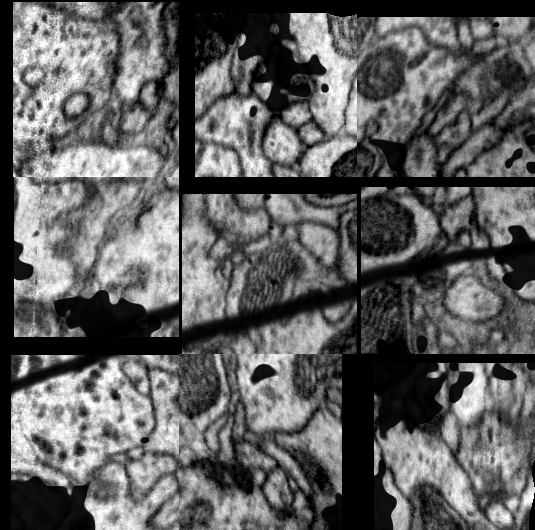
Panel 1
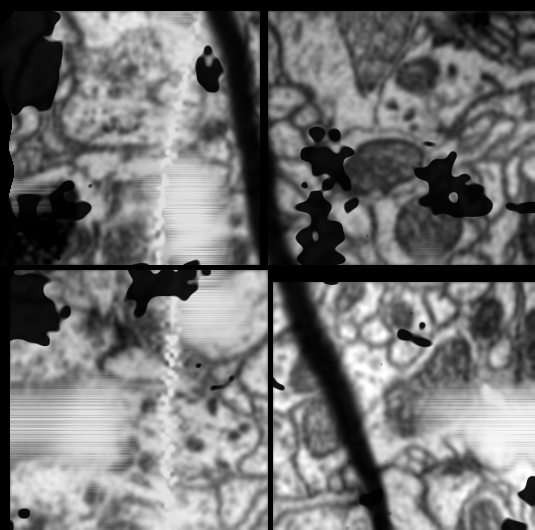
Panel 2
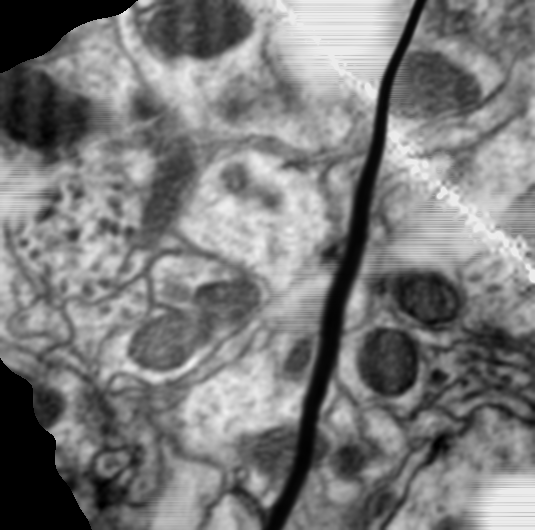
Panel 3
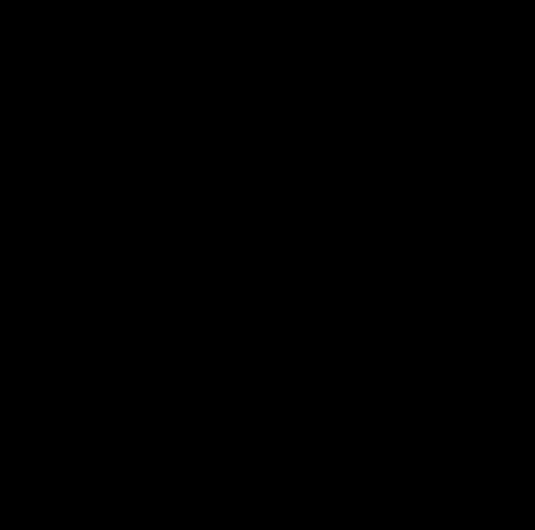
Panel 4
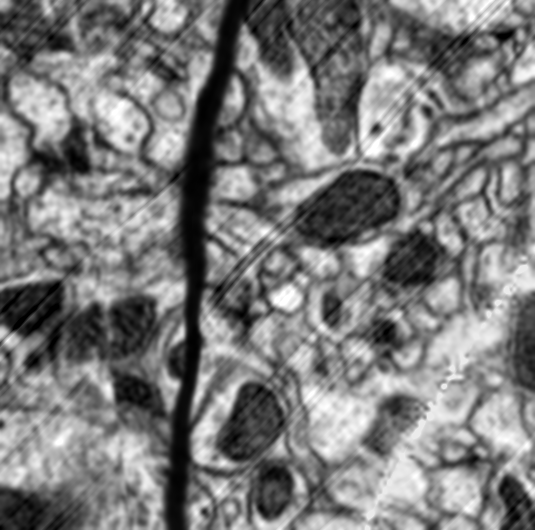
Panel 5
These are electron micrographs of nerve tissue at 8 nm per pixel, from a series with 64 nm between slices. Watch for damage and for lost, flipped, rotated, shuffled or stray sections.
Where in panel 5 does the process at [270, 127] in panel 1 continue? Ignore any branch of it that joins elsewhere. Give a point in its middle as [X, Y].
[227, 183]

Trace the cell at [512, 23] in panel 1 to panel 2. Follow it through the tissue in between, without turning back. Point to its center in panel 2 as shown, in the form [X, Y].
[528, 48]

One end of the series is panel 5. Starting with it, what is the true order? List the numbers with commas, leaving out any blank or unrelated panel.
5, 2, 3, 1

